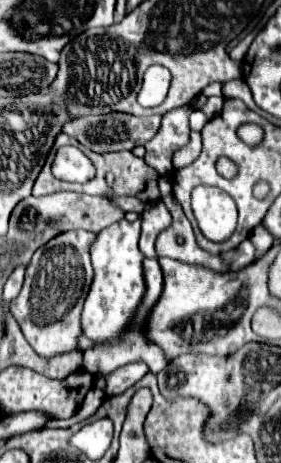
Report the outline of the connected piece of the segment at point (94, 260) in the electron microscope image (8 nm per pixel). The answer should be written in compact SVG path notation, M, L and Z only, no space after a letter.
M141 220L137 222L115 222L107 230L101 230L91 244L91 264L93 264L93 282L85 298L81 314L83 336L95 342L111 342L121 336L133 318L141 298L143 298L143 254L137 246L141 232Z

